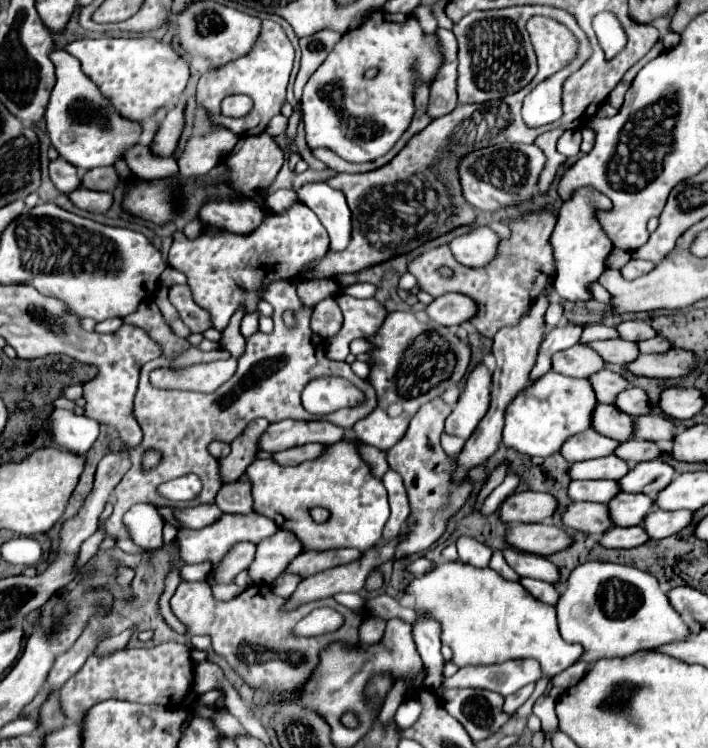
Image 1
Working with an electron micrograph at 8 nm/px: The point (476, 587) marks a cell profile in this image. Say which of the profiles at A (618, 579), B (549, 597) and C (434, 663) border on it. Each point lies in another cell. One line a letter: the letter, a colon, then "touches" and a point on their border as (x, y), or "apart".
A: touches (563, 638)
B: touches (533, 597)
C: touches (437, 622)

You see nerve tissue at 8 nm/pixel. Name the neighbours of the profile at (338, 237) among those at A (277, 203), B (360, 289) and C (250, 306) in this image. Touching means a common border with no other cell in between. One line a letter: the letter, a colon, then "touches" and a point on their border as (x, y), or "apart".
A: touches (297, 195)
B: apart
C: touches (319, 221)

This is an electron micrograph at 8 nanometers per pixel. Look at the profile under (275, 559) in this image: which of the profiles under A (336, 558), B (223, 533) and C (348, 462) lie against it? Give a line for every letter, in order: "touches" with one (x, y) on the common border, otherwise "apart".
A: touches (293, 559)
B: touches (267, 536)
C: touches (295, 535)

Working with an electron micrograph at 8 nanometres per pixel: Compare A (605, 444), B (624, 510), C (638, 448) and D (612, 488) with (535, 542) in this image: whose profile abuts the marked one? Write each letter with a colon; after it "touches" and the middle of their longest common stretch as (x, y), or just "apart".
A: apart
B: apart
C: apart
D: apart

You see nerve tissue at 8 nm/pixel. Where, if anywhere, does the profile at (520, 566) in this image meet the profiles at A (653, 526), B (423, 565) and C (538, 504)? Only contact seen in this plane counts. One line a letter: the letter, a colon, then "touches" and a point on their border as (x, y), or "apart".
A: apart
B: apart
C: apart

